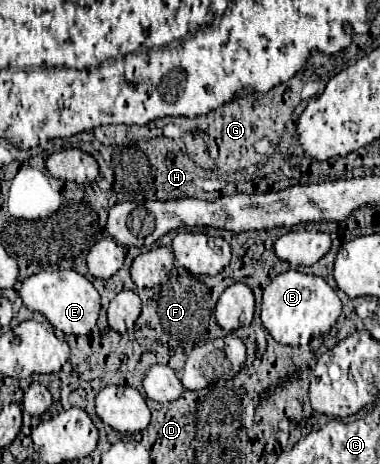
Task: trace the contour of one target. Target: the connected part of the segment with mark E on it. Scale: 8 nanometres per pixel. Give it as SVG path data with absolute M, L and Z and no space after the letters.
M55 270L55 272L37 272L23 280L21 284L21 300L31 312L43 314L55 330L63 334L85 336L97 322L101 310L99 292L93 284L75 270Z

